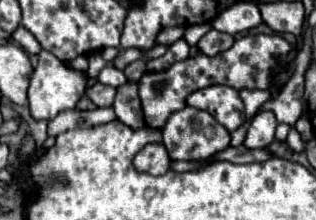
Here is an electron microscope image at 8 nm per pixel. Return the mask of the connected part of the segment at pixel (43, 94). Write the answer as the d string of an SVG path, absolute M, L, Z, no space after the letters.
M42 50L38 60L38 66L34 68L34 74L30 78L30 90L28 90L28 100L30 100L30 112L38 120L52 120L58 112L70 110L78 104L78 100L86 92L86 78L84 72L70 68L66 62L58 60L52 52Z

